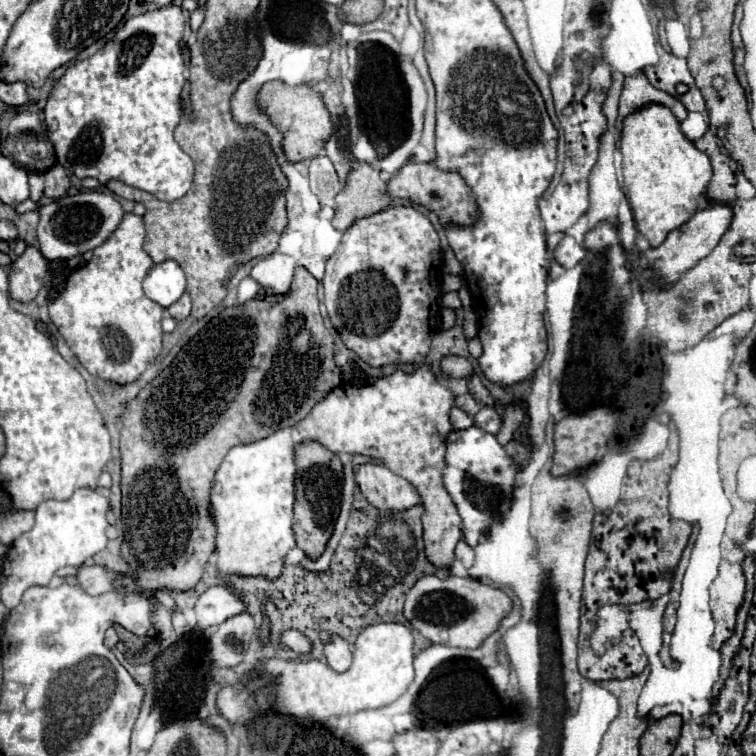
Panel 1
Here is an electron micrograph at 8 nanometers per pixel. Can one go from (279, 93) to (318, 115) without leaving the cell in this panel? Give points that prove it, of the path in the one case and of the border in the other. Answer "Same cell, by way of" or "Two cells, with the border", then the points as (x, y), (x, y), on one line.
Same cell, by way of (300, 104)

